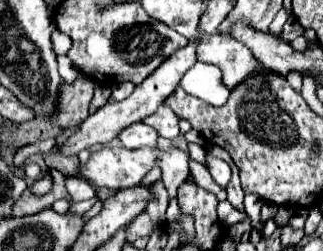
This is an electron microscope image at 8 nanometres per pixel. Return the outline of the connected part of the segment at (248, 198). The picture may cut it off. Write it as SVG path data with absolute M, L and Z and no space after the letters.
M245 194L245 212L251 220L253 230L257 230L259 234L263 234L263 222L261 222L261 206L263 206L263 198L257 198L257 194Z

